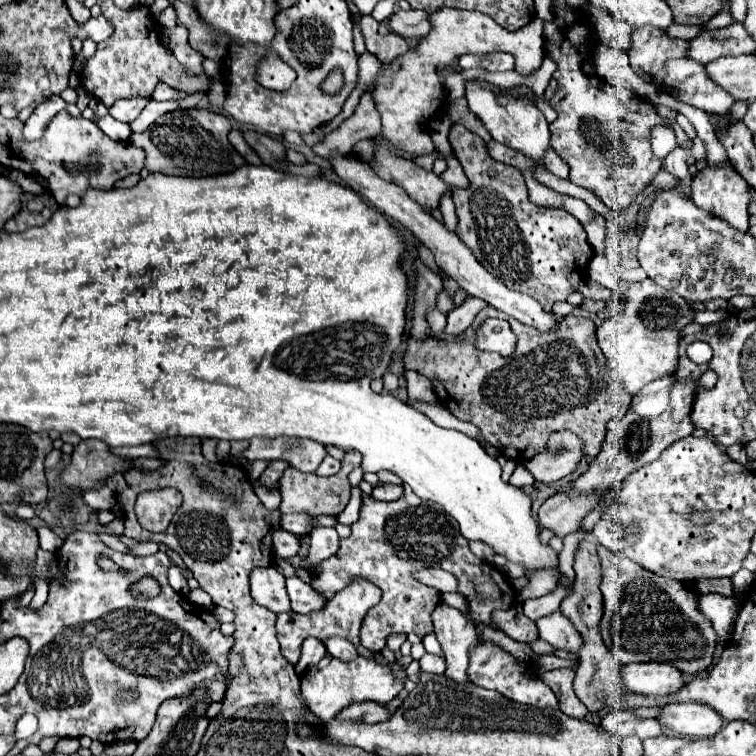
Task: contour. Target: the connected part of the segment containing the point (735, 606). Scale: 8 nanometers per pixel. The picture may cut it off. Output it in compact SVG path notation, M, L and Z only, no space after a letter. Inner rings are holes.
M717 593L699 595L699 609L703 611L703 615L707 615L707 619L711 619L721 643L731 637L740 610L740 605L733 597L725 597Z

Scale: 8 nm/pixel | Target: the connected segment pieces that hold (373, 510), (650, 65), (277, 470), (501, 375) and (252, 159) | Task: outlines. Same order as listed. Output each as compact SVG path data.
M405 487L405 493L397 501L375 501L363 497L361 517L351 525L351 537L341 539L339 551L317 565L311 573L311 585L325 599L331 599L335 593L345 589L353 579L365 579L377 585L383 595L381 601L367 611L361 623L361 645L371 651L381 651L391 633L415 633L425 637L433 633L431 613L438 603L437 591L421 585L411 579L415 569L439 567L457 577L457 593L467 601L467 611L471 619L479 625L499 629L493 623L493 611L511 609L515 605L517 593L505 577L493 577L493 569L487 567L481 559L475 563L475 555L469 549L469 541L459 535L459 527L443 507L419 499L411 487Z
M643 27L639 31L633 31L628 56L631 67L640 77L649 83L661 85L667 77L665 63L669 59L687 57L687 49L687 41L669 39L655 27Z
M271 461L271 465L263 471L263 475L257 479L257 483L261 483L267 489L277 489L279 487L279 479L281 479L285 469L287 469L285 461Z
M487 305L475 315L471 327L459 335L461 341L409 337L403 357L405 369L423 373L433 383L437 401L443 407L457 419L479 427L479 443L493 445L501 455L517 463L541 451L547 445L547 437L559 429L575 431L585 443L585 457L597 457L605 441L607 423L627 413L629 399L623 395L623 401L617 401L607 389L597 389L597 359L587 341L595 335L595 325L585 317L565 317L557 333L543 335L511 319L507 323L517 335L517 349L511 357L503 357L477 351L473 345L475 329L489 317L503 319L505 315Z
M235 127L235 129L231 131L229 139L231 139L231 145L233 145L251 165L261 165L261 159L259 159L257 153L247 145L247 141L245 141L245 137L243 137L243 131L241 131L239 127Z

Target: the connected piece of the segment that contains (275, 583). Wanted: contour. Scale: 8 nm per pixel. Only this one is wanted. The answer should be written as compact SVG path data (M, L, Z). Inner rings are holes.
M257 567L251 573L251 597L257 605L267 607L273 613L289 611L289 595L285 589L285 577L271 567Z

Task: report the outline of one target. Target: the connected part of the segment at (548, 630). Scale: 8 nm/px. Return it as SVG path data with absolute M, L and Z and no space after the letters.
M557 609L545 617L539 617L535 621L539 637L551 643L555 649L565 649L565 651L575 651L579 653L579 633L573 629L571 621Z

